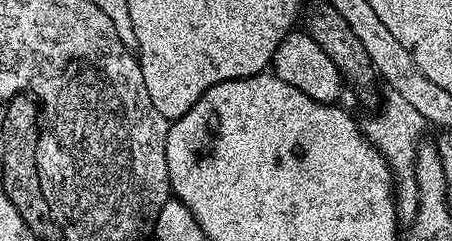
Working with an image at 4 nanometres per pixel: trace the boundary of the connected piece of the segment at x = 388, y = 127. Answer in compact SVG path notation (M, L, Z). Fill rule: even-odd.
M387 90L385 96L387 99L383 102L383 111L372 122L364 121L361 129L367 135L367 141L377 148L377 152L381 152L381 156L389 164L394 178L395 213L399 215L400 223L410 224L415 218L419 203L415 161L421 145L419 137L423 134L425 123L421 112L417 112L417 108L413 108L405 100L401 100L401 96L397 96L397 92Z

